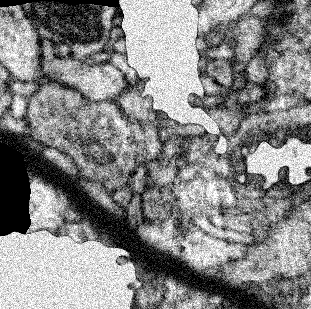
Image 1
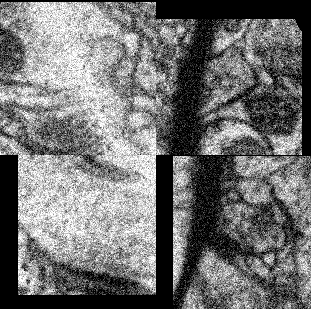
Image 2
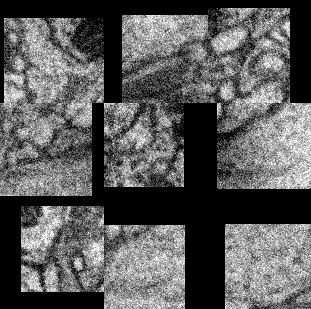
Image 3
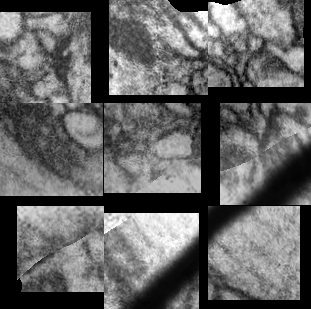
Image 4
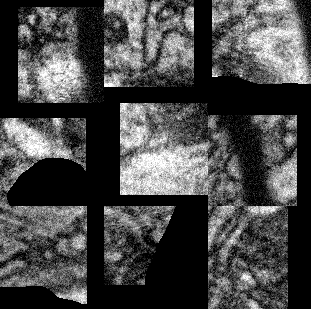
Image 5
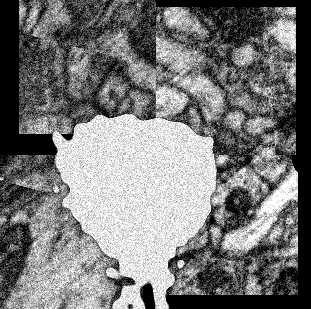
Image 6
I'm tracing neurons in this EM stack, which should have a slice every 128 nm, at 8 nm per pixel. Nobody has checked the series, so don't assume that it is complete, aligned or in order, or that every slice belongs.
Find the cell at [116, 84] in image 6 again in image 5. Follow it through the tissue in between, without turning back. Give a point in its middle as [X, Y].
[72, 247]

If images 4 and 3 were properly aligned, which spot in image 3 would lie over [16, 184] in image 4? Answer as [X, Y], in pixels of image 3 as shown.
[279, 152]

